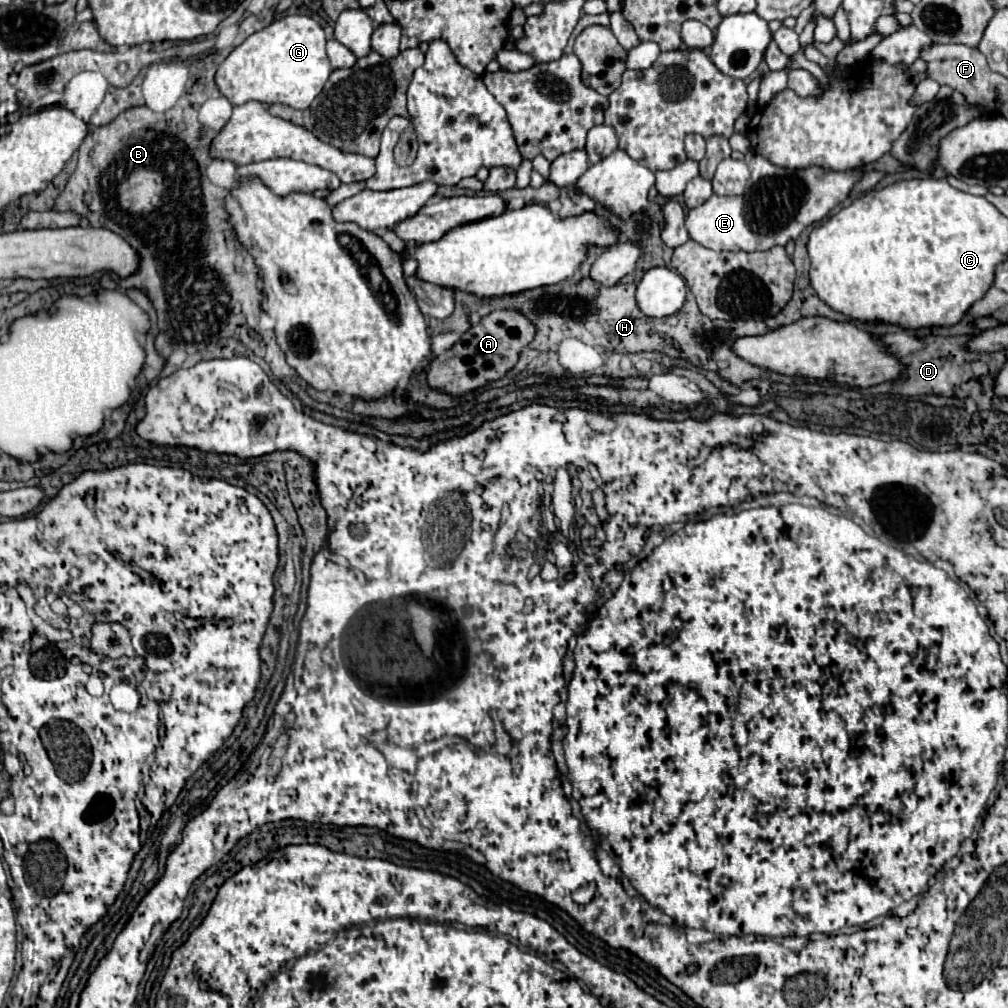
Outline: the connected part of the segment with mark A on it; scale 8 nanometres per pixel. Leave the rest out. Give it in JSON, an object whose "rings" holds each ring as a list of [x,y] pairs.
{"rings":[[[494,310],[484,316],[476,326],[460,336],[460,340],[442,356],[434,356],[428,370],[428,384],[442,392],[460,396],[476,390],[488,382],[502,378],[520,356],[520,350],[534,340],[536,328],[518,310]]]}

